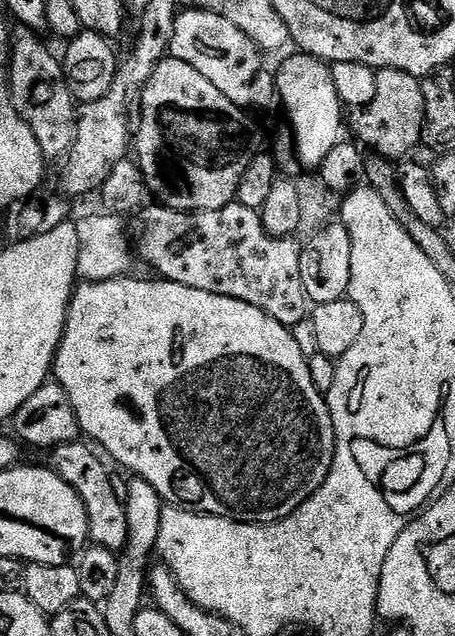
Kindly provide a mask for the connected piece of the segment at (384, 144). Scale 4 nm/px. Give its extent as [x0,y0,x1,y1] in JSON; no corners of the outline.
[353,70,425,163]

